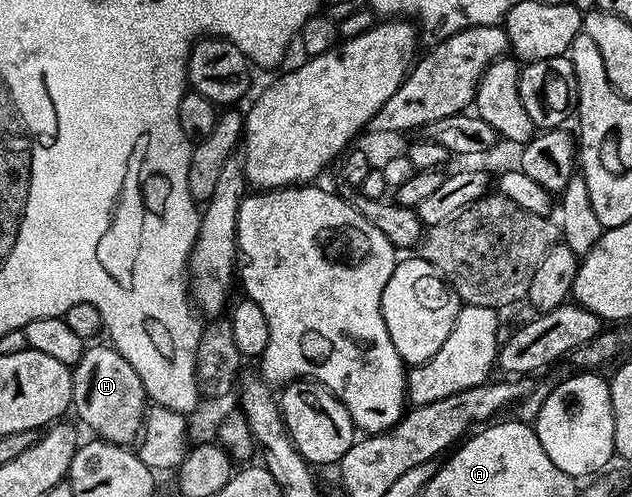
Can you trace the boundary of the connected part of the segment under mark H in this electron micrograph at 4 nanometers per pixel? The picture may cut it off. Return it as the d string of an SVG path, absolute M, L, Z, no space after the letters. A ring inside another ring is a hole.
M93 344L86 349L86 352L83 357L78 360L76 366L72 367L71 373L73 376L72 384L72 409L73 412L79 416L80 420L93 432L98 439L101 439L105 442L115 443L117 445L129 446L132 445L140 435L141 425L144 422L145 411L148 405L148 394L143 388L143 384L139 380L139 376L135 372L135 368L131 368L131 364L127 364L127 360L123 360L123 356L119 353L118 350L113 349L112 345L104 344L105 346L97 346L101 344Z

